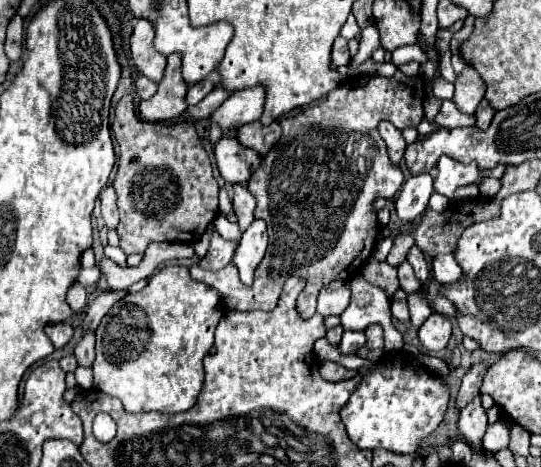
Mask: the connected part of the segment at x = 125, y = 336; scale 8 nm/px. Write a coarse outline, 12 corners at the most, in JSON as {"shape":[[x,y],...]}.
{"shape":[[171,265],[95,331],[95,387],[181,413],[223,313]]}

